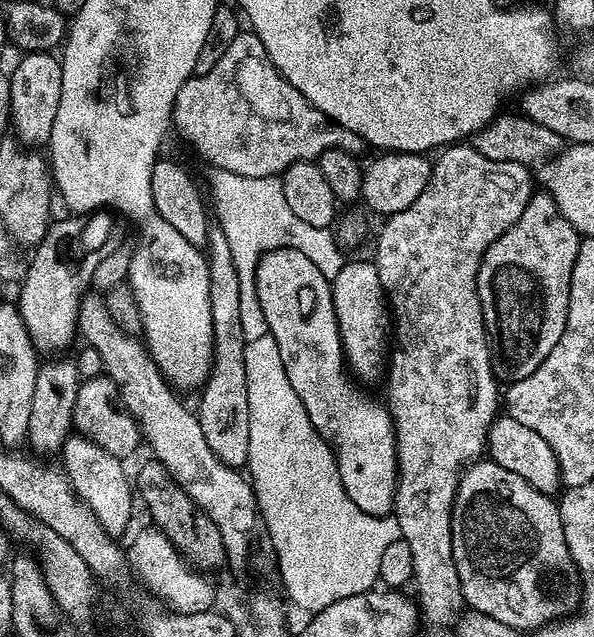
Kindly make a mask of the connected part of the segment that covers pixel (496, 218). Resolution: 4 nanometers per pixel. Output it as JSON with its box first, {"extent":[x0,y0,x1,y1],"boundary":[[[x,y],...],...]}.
{"extent":[372,143,532,621],"boundary":[[[455,143],[445,146],[438,155],[438,158],[436,156],[433,158],[430,166],[428,187],[424,187],[424,191],[420,191],[416,203],[412,203],[412,207],[404,207],[404,211],[393,213],[392,216],[381,222],[383,225],[382,230],[378,233],[378,250],[372,254],[372,260],[378,266],[382,290],[386,292],[388,308],[392,314],[392,352],[388,357],[388,382],[390,381],[388,408],[390,418],[394,420],[394,438],[398,456],[398,489],[394,492],[392,516],[402,532],[401,540],[406,541],[412,550],[412,571],[414,572],[412,589],[415,589],[413,592],[416,594],[417,602],[424,610],[425,620],[427,617],[430,621],[446,621],[449,617],[454,619],[463,612],[464,602],[460,575],[456,571],[456,563],[452,555],[450,520],[454,510],[454,496],[458,490],[458,479],[462,475],[462,470],[481,454],[478,452],[486,449],[486,436],[490,430],[490,424],[500,413],[500,389],[498,393],[500,382],[492,371],[490,339],[486,335],[486,324],[478,294],[480,263],[484,259],[484,251],[488,251],[488,247],[492,247],[492,243],[496,243],[496,239],[500,239],[500,235],[504,235],[504,231],[508,231],[508,227],[512,227],[512,223],[516,223],[516,219],[520,219],[520,215],[524,215],[524,207],[528,207],[532,196],[532,188],[530,189],[532,173],[525,165],[496,163],[496,159],[487,159],[486,156],[480,155],[480,151],[476,151],[473,144],[470,143]]]}

